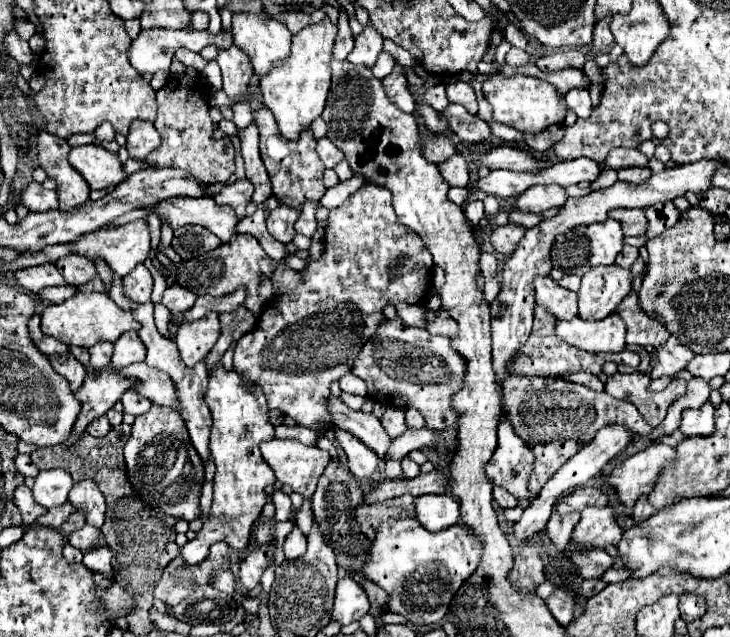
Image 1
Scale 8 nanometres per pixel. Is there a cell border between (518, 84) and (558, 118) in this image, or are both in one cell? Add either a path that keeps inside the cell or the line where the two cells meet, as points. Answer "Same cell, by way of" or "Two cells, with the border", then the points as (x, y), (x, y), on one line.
Same cell, by way of (533, 106)

